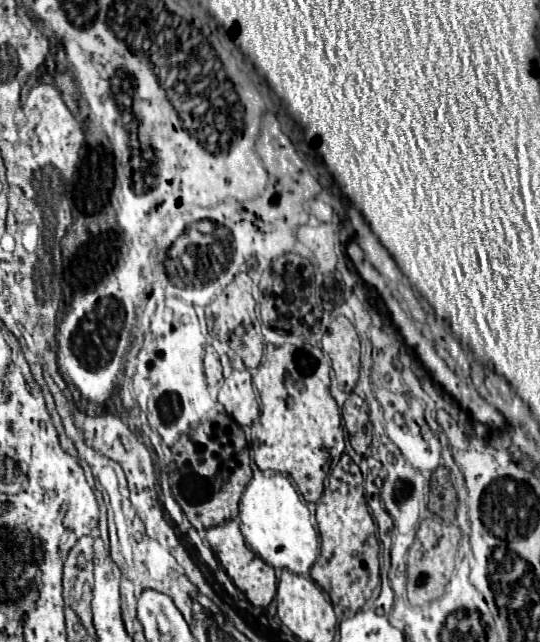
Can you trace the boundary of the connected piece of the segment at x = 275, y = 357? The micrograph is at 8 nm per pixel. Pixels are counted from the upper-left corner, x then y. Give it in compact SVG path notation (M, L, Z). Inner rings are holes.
M305 342L301 348L285 344L285 346L267 346L267 352L261 360L261 370L253 376L253 384L261 396L261 418L259 424L251 428L251 448L253 460L259 470L275 470L289 474L299 492L307 502L317 502L323 494L323 482L327 478L329 466L335 456L343 454L343 430L341 416L335 398L329 392L329 364L323 352L317 346Z

